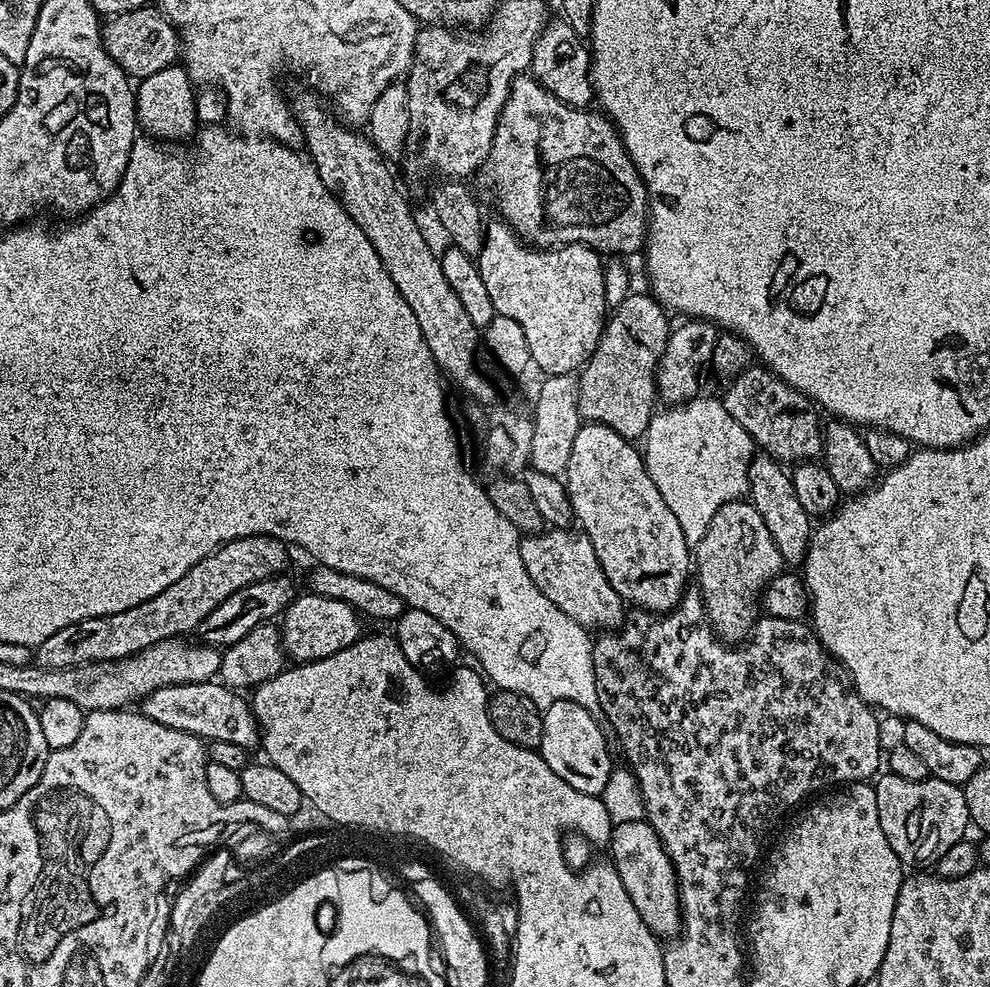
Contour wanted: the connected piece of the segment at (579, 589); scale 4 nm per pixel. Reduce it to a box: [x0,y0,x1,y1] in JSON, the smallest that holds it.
[520,528,626,630]

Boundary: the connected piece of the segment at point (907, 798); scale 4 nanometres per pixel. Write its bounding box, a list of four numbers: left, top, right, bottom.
[874,774,969,865]

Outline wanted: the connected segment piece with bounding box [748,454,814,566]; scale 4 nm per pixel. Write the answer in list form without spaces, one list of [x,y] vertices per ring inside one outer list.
[[[767,454],[753,455],[748,478],[750,502],[762,514],[770,536],[778,546],[778,554],[782,554],[785,565],[803,565],[804,555],[808,553],[808,544],[812,540],[814,520],[802,506],[802,502],[798,502],[798,494],[794,494],[792,477],[786,471],[785,465]]]

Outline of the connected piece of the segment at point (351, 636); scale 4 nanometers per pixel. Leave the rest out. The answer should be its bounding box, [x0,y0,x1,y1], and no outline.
[282,595,362,662]

